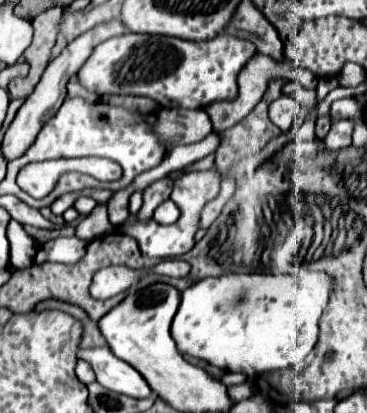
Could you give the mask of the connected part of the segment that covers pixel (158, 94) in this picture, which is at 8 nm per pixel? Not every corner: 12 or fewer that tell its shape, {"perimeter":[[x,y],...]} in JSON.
{"perimeter":[[124,34],[78,80],[100,96],[206,108],[256,46]]}

